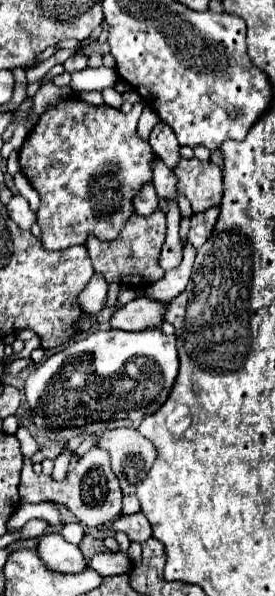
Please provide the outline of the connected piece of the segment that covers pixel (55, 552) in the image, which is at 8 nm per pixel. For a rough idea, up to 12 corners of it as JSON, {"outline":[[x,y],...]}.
{"outline":[[59,533],[37,541],[41,559],[61,573],[85,569],[83,553]]}

